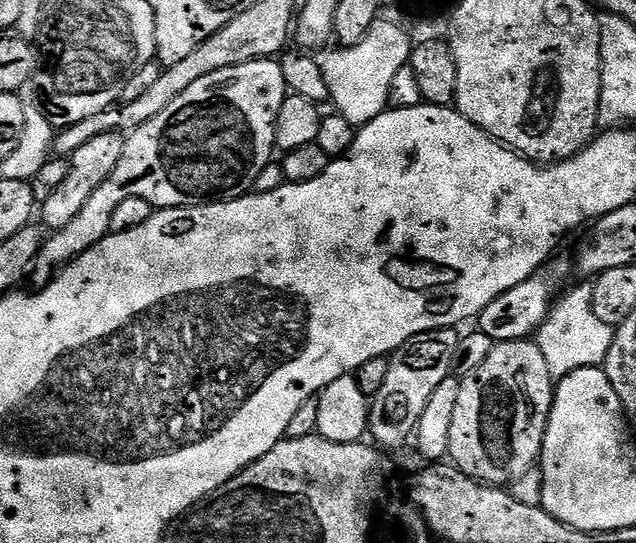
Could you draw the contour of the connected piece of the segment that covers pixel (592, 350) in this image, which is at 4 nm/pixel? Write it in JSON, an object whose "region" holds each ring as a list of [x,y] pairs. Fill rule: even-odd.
{"region":[[[586,283],[557,297],[556,303],[546,314],[545,322],[538,327],[536,343],[540,354],[544,354],[544,362],[548,362],[550,376],[559,380],[581,368],[597,368],[605,365],[606,355],[614,341],[614,334],[615,329],[611,325],[596,318],[596,310],[592,310],[592,287]]]}

